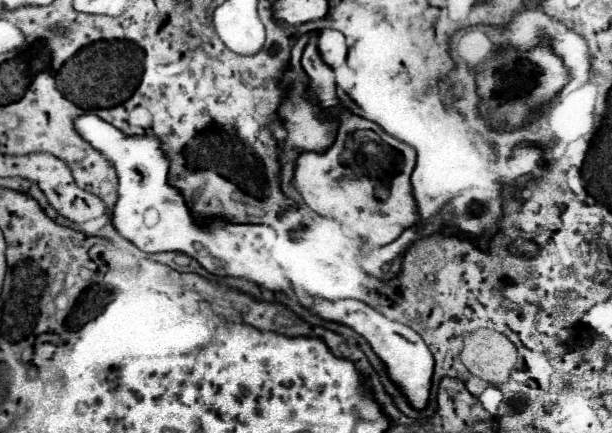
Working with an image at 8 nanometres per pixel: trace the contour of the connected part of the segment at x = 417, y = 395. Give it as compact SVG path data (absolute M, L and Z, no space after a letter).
M300 296L300 302L310 308L312 312L316 312L318 316L326 318L326 320L334 320L340 324L350 326L352 330L356 330L360 336L364 336L372 350L380 356L380 360L388 366L388 374L390 378L402 388L402 392L408 396L410 404L414 408L424 408L428 402L428 394L430 394L430 386L432 386L432 370L434 370L434 358L430 354L427 345L422 340L420 334L416 334L412 328L402 326L398 322L388 320L386 316L382 316L380 312L376 312L374 308L370 308L368 304L360 302L360 300L338 300L338 302L328 302L328 300L312 300L310 296Z

